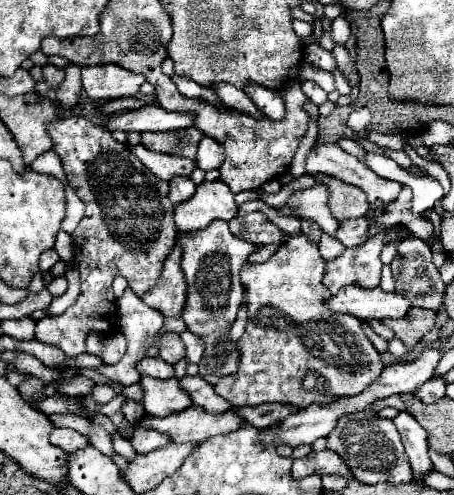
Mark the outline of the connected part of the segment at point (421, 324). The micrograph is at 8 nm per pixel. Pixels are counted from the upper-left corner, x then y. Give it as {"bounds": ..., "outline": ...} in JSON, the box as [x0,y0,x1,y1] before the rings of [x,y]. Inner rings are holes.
{"bounds":[383,308,435,350],"outline":[[[413,308],[407,320],[383,320],[383,324],[389,326],[409,350],[413,350],[415,344],[435,326],[435,312]]]}

